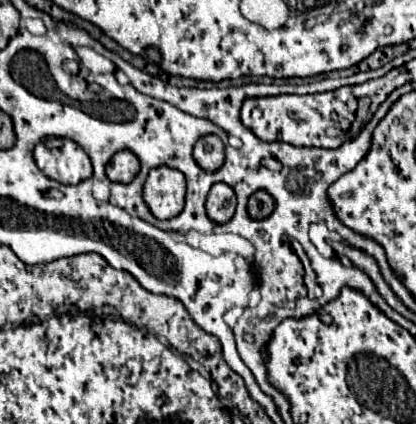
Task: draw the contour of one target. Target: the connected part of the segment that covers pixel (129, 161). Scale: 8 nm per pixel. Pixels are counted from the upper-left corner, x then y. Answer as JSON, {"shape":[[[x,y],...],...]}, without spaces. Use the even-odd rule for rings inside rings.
{"shape":[[[119,151],[107,165],[107,177],[117,183],[131,183],[139,173],[139,159],[129,151]]]}

